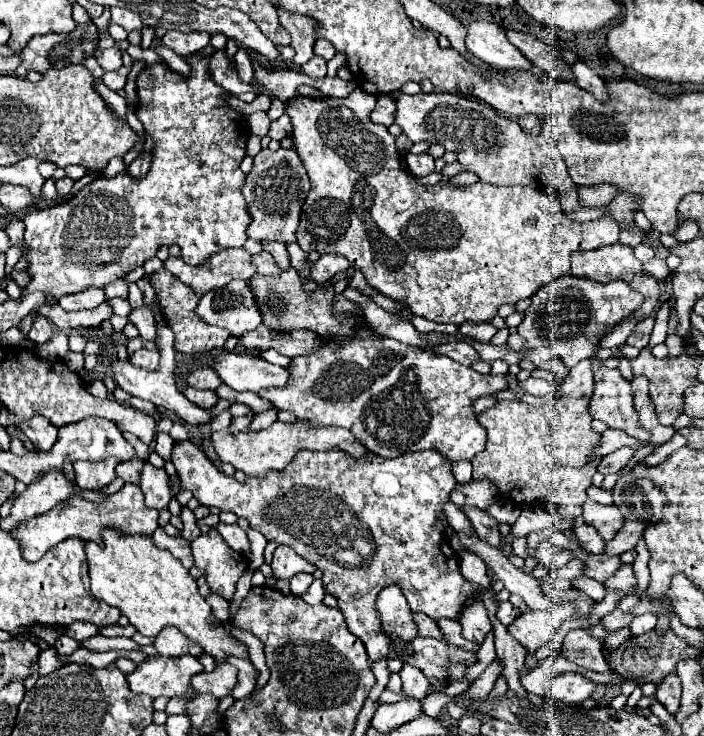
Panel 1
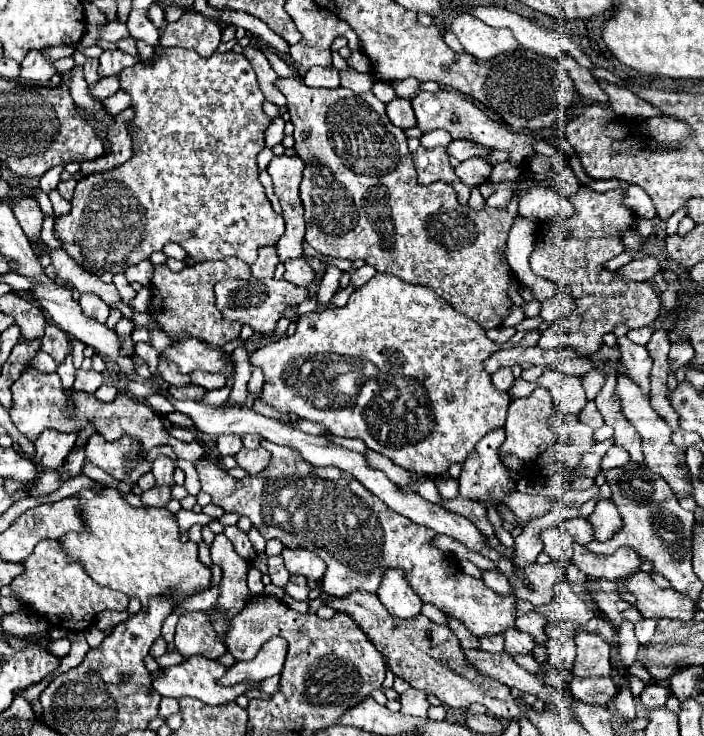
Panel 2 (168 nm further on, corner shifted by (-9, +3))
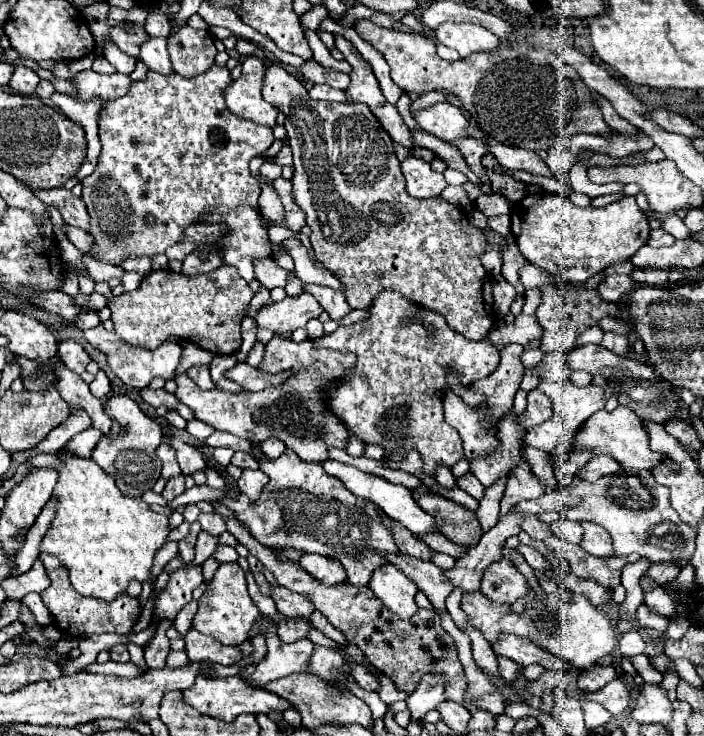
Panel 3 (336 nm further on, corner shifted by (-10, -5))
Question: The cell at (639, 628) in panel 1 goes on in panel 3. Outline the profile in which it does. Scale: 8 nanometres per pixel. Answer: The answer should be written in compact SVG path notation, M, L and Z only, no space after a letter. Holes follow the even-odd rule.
M630 630L630 632L620 636L620 652L622 652L622 656L632 658L636 654L642 654L644 650L646 650L646 642L636 630Z

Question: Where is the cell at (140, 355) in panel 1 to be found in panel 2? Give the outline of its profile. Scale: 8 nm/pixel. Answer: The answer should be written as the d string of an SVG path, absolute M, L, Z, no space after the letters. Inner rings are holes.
M159 362L159 372L161 378L171 384L171 386L191 386L191 380L187 374L179 374L175 370L175 364L167 364L167 362Z

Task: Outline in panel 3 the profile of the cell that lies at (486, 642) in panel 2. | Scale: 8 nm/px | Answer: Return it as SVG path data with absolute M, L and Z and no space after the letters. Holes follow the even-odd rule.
M496 656L496 660L498 660L498 672L500 672L500 676L502 676L506 682L512 682L512 680L516 678L520 666L518 666L514 660L508 660L508 658L504 658L504 656Z

